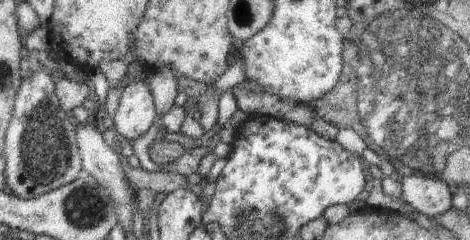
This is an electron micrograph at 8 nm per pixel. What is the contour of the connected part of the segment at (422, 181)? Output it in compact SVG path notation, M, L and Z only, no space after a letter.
M414 174L403 178L401 189L403 202L430 219L442 216L453 206L452 192L443 180Z

